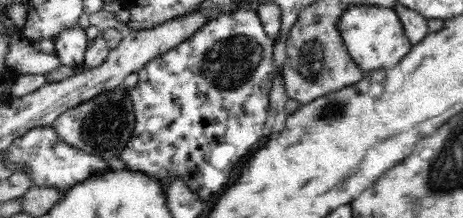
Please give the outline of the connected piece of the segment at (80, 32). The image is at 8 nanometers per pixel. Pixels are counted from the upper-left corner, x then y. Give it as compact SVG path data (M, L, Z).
M77 25L54 40L54 50L61 65L71 70L85 69L85 53L89 44L85 30Z

